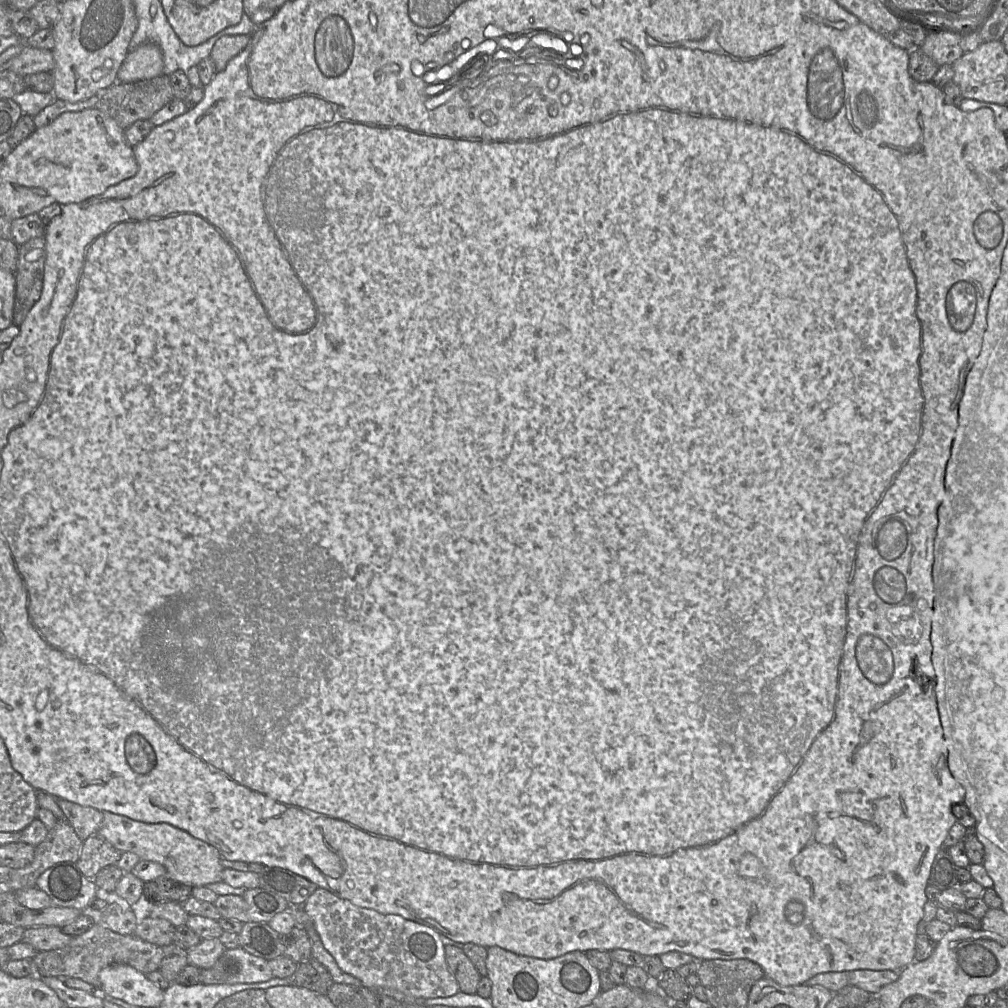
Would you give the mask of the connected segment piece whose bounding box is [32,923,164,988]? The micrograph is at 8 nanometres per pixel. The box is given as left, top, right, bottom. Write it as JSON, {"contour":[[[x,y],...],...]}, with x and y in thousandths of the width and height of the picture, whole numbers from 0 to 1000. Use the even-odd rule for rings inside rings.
{"contour":[[[93,916],[85,925],[71,931],[63,940],[37,944],[32,950],[34,966],[39,969],[72,969],[100,980],[98,964],[113,956],[130,958],[142,966],[158,961],[162,951],[162,939],[145,935],[131,928],[120,928]]]}

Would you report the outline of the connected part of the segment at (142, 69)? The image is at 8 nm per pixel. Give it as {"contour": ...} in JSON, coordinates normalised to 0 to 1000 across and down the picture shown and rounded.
{"contour":[[[153,43],[129,50],[116,72],[116,81],[132,82],[162,73],[162,53]]]}

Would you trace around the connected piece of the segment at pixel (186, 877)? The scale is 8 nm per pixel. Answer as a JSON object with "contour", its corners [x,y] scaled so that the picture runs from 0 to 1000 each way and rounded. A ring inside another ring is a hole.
{"contour":[[[106,805],[101,807],[102,815],[96,827],[119,845],[131,845],[139,853],[160,857],[167,871],[188,880],[203,880],[220,874],[220,851],[206,836],[166,816],[143,816]]]}

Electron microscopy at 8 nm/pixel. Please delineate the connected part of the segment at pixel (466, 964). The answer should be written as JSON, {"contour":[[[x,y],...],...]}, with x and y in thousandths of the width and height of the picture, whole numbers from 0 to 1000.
{"contour":[[[448,938],[440,940],[441,952],[447,966],[454,974],[457,984],[470,986],[473,984],[478,967],[460,943]]]}

